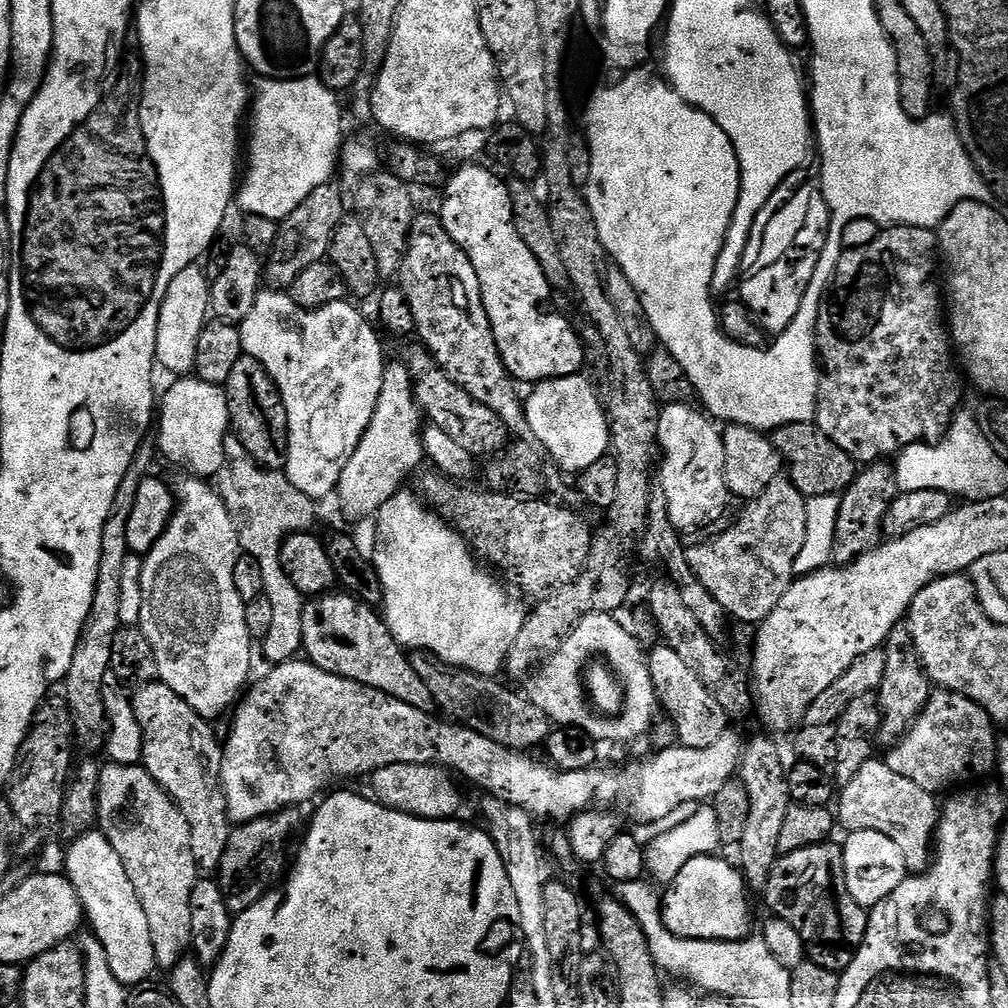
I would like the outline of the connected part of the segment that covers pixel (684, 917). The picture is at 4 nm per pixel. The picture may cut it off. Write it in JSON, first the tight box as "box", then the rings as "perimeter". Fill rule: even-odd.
{"box":[661,855,750,940],"perimeter":[[[706,855],[692,858],[667,887],[661,901],[664,925],[688,940],[741,940],[750,928],[748,887],[740,870],[732,863]]]}

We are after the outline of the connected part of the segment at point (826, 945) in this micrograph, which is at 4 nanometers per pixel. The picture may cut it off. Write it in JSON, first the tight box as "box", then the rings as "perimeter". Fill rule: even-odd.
{"box":[762,843,868,974],"perimeter":[[[832,843],[815,844],[802,850],[783,853],[769,874],[769,881],[762,891],[762,897],[768,903],[771,915],[775,919],[790,922],[790,926],[798,930],[807,959],[813,964],[830,968],[839,974],[850,966],[850,962],[856,957],[856,951],[860,949],[868,929],[868,912],[858,902],[854,902],[854,898],[850,898],[850,890],[846,886],[844,877],[842,848],[839,843]]]}

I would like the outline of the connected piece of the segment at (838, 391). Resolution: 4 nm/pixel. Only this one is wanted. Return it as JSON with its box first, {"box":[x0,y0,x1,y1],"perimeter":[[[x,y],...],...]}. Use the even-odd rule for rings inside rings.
{"box":[816,224,960,465],"perimeter":[[[905,224],[885,227],[870,242],[870,246],[849,248],[839,253],[840,261],[836,264],[836,273],[832,276],[832,289],[828,292],[824,304],[819,305],[820,313],[816,319],[816,355],[822,369],[818,394],[816,395],[816,427],[834,442],[850,458],[861,465],[872,464],[876,460],[892,458],[911,444],[936,444],[948,432],[952,419],[956,417],[960,404],[960,380],[956,377],[958,364],[954,359],[954,345],[946,327],[946,308],[942,303],[942,288],[936,285],[936,268],[938,272],[938,236],[930,228],[911,228]]]}

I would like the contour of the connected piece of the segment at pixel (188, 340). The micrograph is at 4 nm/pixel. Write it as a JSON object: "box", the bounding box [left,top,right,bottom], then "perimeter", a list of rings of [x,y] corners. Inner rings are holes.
{"box":[156,263,212,378],"perimeter":[[[199,263],[186,266],[170,282],[166,298],[158,314],[158,338],[156,339],[156,362],[162,369],[173,372],[173,377],[184,378],[195,369],[198,354],[198,334],[210,319],[212,289],[208,275]]]}

